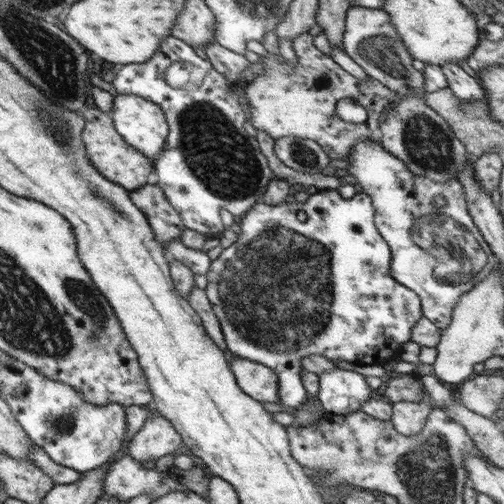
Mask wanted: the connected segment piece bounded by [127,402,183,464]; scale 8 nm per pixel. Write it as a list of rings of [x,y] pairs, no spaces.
[[[148,402],[144,407],[150,411],[150,417],[127,446],[127,455],[140,464],[147,463],[148,460],[158,461],[183,446],[180,434],[156,410],[156,404]]]

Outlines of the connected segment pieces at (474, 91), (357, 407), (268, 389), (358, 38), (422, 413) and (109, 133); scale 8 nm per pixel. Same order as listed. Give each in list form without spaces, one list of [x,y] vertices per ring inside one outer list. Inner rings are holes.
[[[446,62],[442,64],[442,72],[446,76],[449,90],[462,102],[485,99],[485,90],[479,82],[469,76],[458,64]]]
[[[342,368],[328,370],[320,377],[318,388],[319,398],[323,408],[337,415],[348,415],[362,411],[362,404],[371,400],[373,389],[366,377],[356,371]]]
[[[242,357],[231,358],[234,376],[246,394],[260,402],[278,403],[278,375],[262,363]]]
[[[351,6],[346,16],[345,34],[342,47],[354,62],[368,75],[398,96],[417,89],[425,89],[425,77],[412,65],[412,55],[395,30],[390,16],[382,9],[366,9]]]
[[[400,401],[392,404],[392,418],[394,429],[400,435],[413,436],[423,430],[429,414],[434,410],[431,404]]]
[[[92,107],[84,112],[84,118],[86,118],[86,130],[82,133],[82,142],[85,143],[86,154],[89,155],[90,162],[97,167],[97,170],[107,179],[125,187],[130,193],[146,185],[148,174],[153,169],[153,163],[140,150],[136,150],[122,138],[110,114]]]

